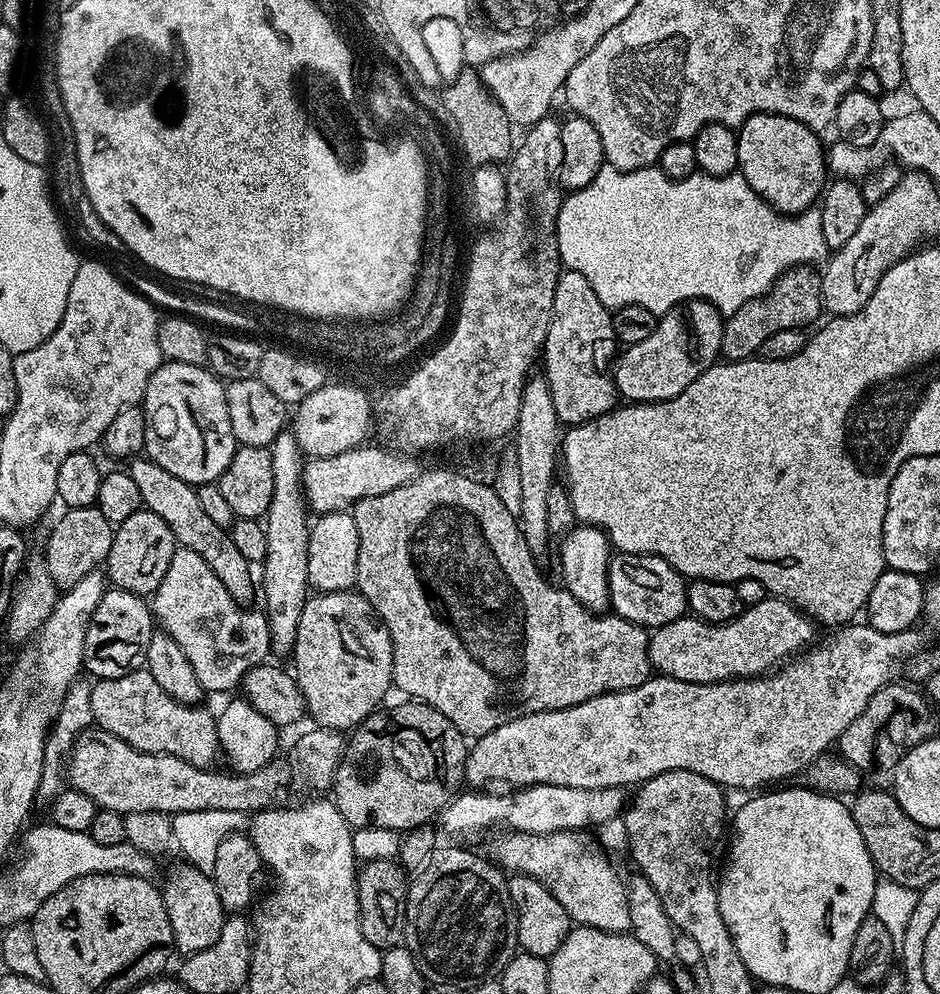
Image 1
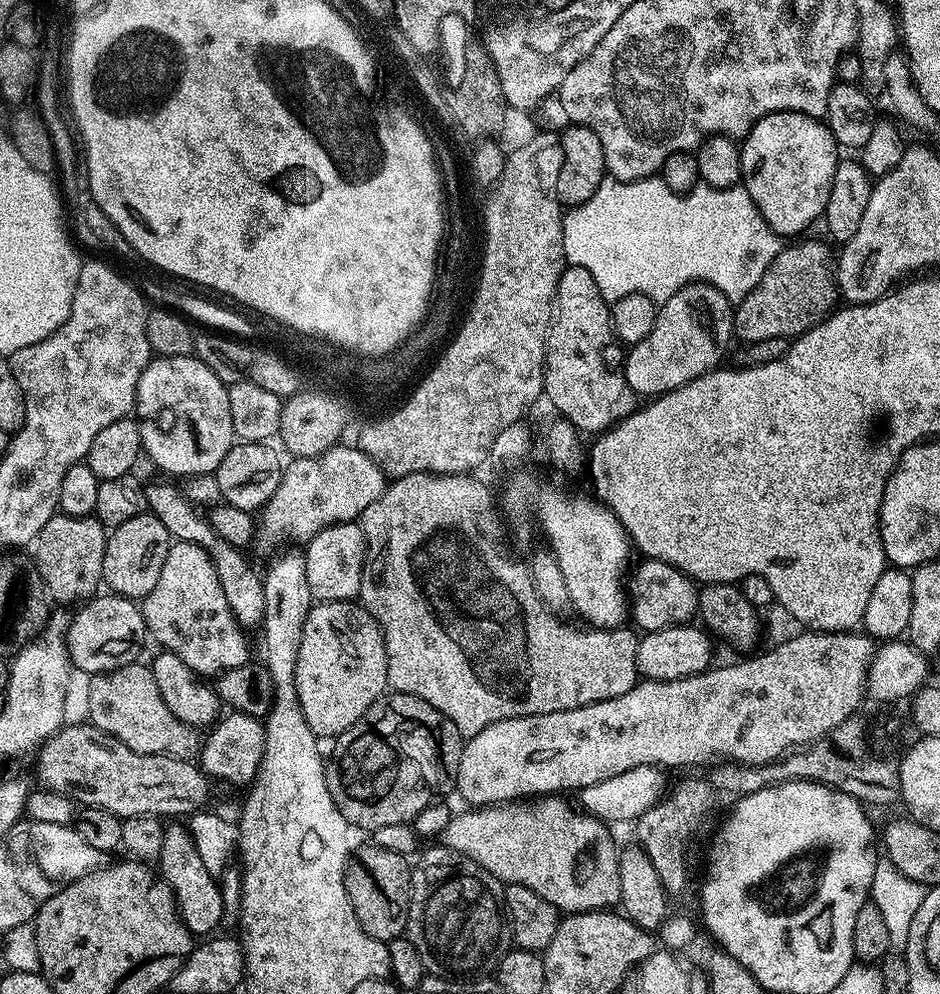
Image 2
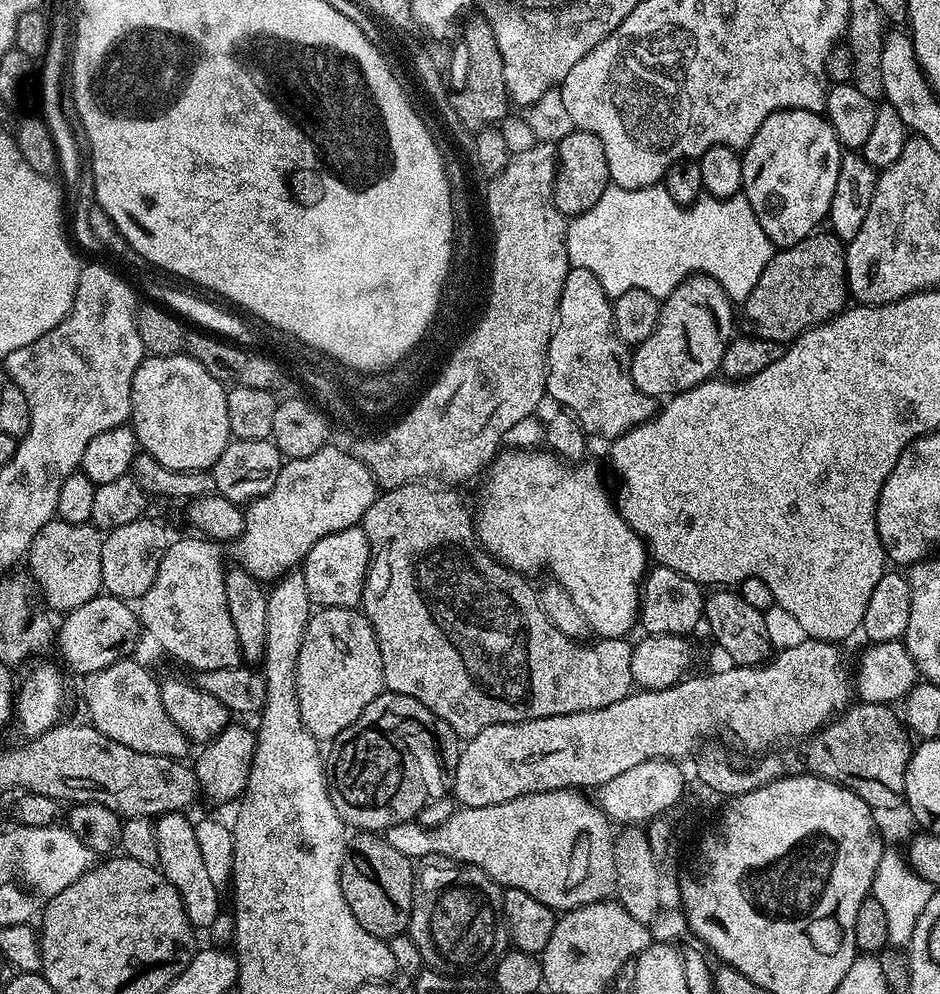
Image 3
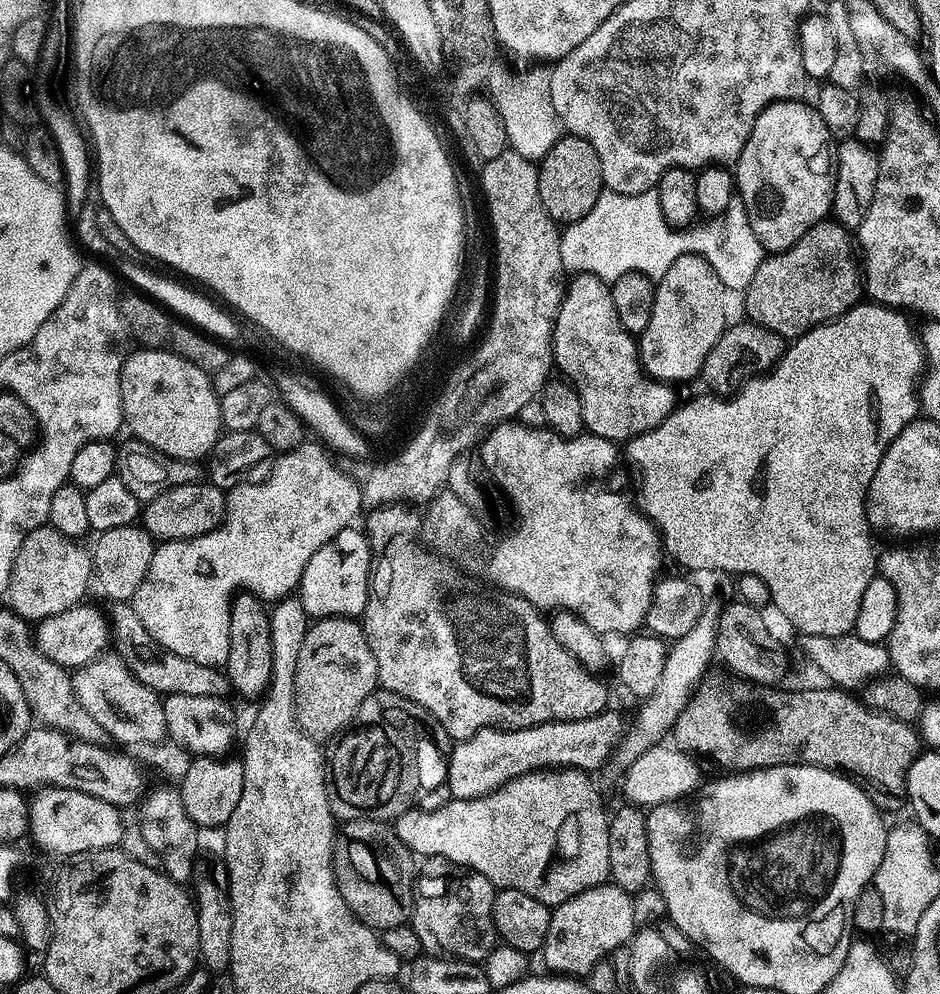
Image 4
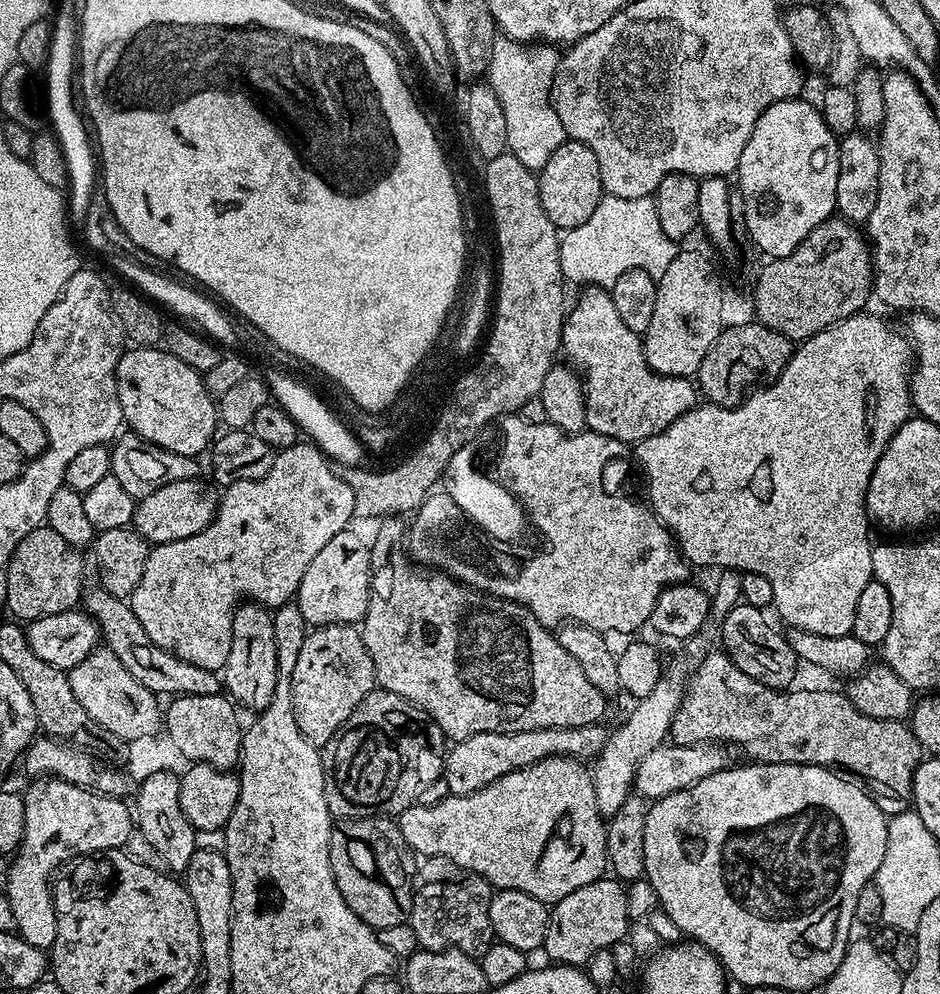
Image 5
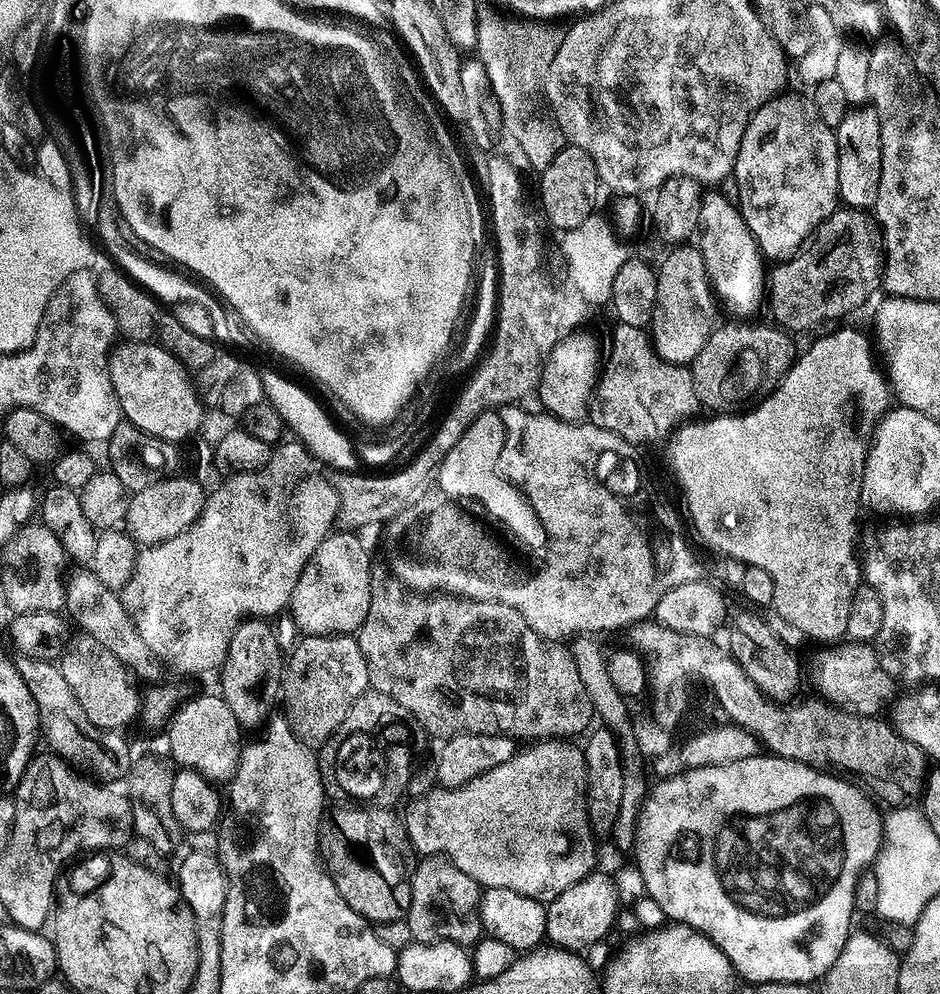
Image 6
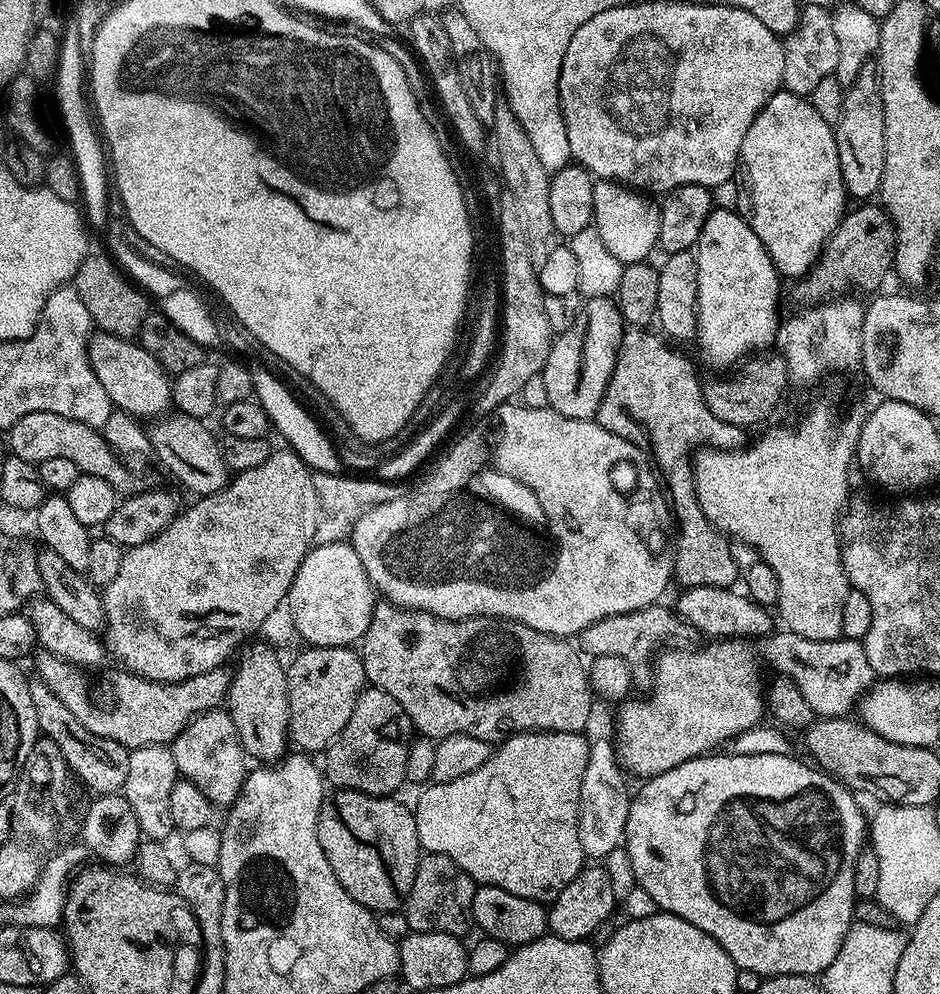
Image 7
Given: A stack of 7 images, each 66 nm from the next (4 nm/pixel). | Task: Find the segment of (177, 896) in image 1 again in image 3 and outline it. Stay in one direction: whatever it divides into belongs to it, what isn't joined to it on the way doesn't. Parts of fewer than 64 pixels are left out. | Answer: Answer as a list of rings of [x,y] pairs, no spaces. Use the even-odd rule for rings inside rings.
[[[165,812],[163,816],[155,817],[154,823],[158,834],[158,867],[163,876],[178,890],[183,900],[184,913],[193,927],[208,928],[211,927],[214,918],[221,913],[221,893],[207,875],[202,853],[198,848],[196,825],[186,817],[184,812]]]

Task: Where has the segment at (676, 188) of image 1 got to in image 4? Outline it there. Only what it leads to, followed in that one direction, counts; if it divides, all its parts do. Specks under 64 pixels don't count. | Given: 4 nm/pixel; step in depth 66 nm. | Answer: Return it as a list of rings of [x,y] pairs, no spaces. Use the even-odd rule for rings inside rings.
[[[605,190],[586,218],[567,225],[561,231],[562,266],[568,274],[585,272],[611,282],[631,272],[659,278],[670,270],[670,266],[674,266],[678,258],[701,256],[714,266],[725,289],[733,293],[736,291],[736,294],[743,293],[766,255],[750,226],[744,203],[739,198],[734,199],[722,214],[705,220],[708,220],[705,224],[696,222],[691,226],[675,228],[662,214],[662,206],[654,190],[642,194],[618,194]]]

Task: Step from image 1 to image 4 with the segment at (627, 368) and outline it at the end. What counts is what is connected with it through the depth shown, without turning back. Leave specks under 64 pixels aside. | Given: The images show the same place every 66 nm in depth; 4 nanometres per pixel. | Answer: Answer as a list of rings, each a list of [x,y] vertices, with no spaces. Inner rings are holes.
[[[683,256],[670,266],[670,270],[664,276],[659,277],[654,294],[654,310],[650,313],[650,326],[638,337],[640,349],[640,366],[644,375],[659,381],[661,384],[677,386],[683,380],[692,380],[701,375],[704,370],[704,363],[714,350],[718,338],[729,327],[728,320],[728,296],[729,293],[724,287],[722,278],[701,256]]]

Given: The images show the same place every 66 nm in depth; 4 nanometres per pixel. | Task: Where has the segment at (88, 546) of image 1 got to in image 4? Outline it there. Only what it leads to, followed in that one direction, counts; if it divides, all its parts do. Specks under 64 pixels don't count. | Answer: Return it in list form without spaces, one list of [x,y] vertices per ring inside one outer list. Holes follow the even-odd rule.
[[[54,527],[35,528],[22,542],[18,558],[14,558],[6,597],[12,611],[24,620],[39,622],[81,603],[87,597],[88,583],[93,583],[94,569],[91,551],[80,544]]]

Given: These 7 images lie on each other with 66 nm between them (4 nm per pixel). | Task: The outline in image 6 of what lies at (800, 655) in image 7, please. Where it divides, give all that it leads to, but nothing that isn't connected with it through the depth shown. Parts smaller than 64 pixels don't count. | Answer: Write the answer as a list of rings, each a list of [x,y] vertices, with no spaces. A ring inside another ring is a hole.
[[[840,642],[835,646],[821,648],[824,649],[812,660],[812,672],[820,687],[819,695],[842,712],[855,716],[879,717],[884,706],[886,708],[897,695],[898,684],[879,664],[875,647],[871,643]]]

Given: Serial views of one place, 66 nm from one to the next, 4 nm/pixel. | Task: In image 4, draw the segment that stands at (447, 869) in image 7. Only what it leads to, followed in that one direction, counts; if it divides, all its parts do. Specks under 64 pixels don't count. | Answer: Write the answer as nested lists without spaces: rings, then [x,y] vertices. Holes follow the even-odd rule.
[[[464,870],[459,874],[461,876],[421,875],[414,884],[410,923],[429,957],[435,958],[441,952],[460,960],[482,962],[498,947],[496,923],[492,920],[498,889],[477,872]]]

